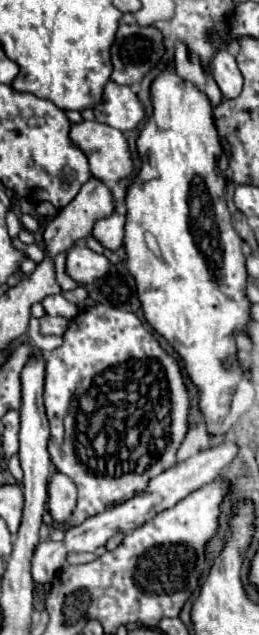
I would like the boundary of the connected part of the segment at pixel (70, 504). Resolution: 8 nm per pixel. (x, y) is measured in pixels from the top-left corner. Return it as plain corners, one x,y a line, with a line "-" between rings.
51,470
49,478
49,500
47,508
53,514
57,524
67,524
73,508
77,504
77,488
69,476

